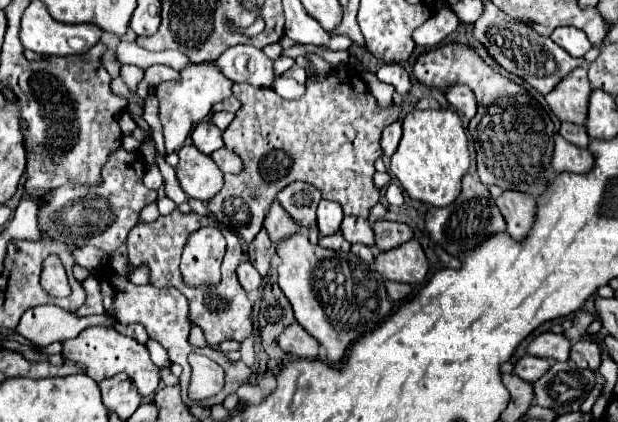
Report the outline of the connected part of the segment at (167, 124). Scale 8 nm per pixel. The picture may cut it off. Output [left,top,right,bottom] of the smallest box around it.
[156,62,232,152]

